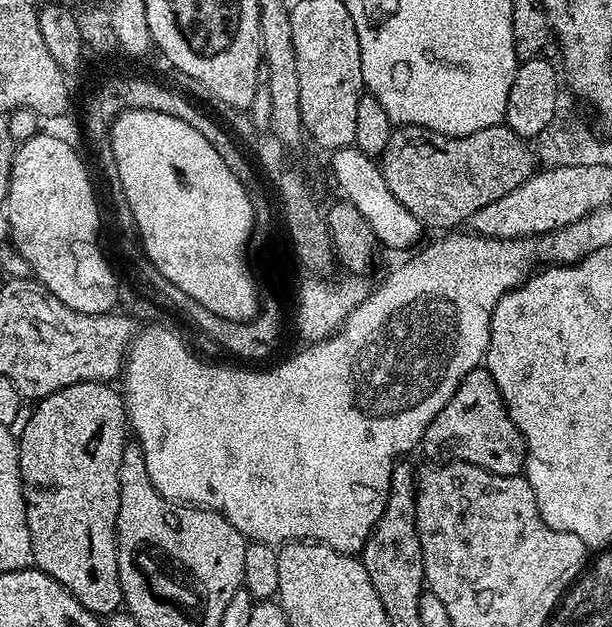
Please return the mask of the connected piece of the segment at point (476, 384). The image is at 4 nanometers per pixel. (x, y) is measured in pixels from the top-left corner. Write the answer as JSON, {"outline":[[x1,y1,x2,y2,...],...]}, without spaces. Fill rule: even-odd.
{"outline":[[484,368,468,373,454,396,450,396,446,408,430,420,424,433,423,450,433,463,443,464,453,460,469,462,505,480,515,479,523,471,528,455,528,446,514,420,510,420,510,412,504,407,498,392,498,384,494,384]]}

